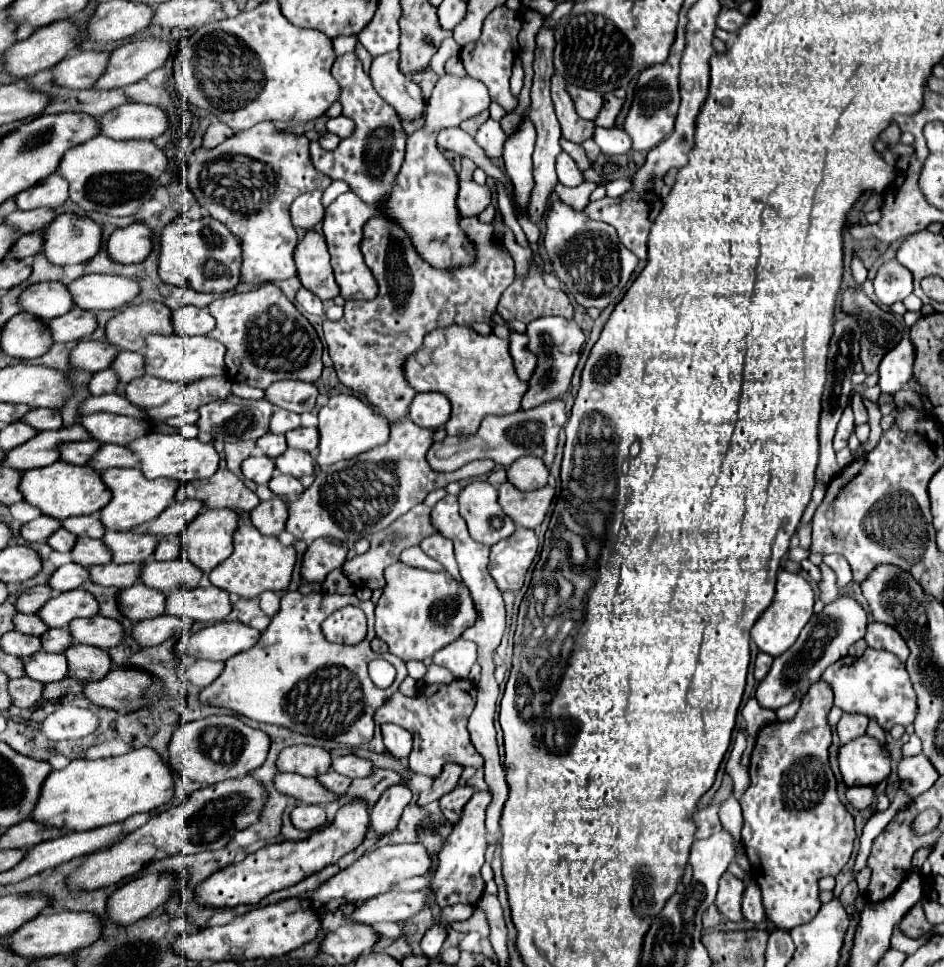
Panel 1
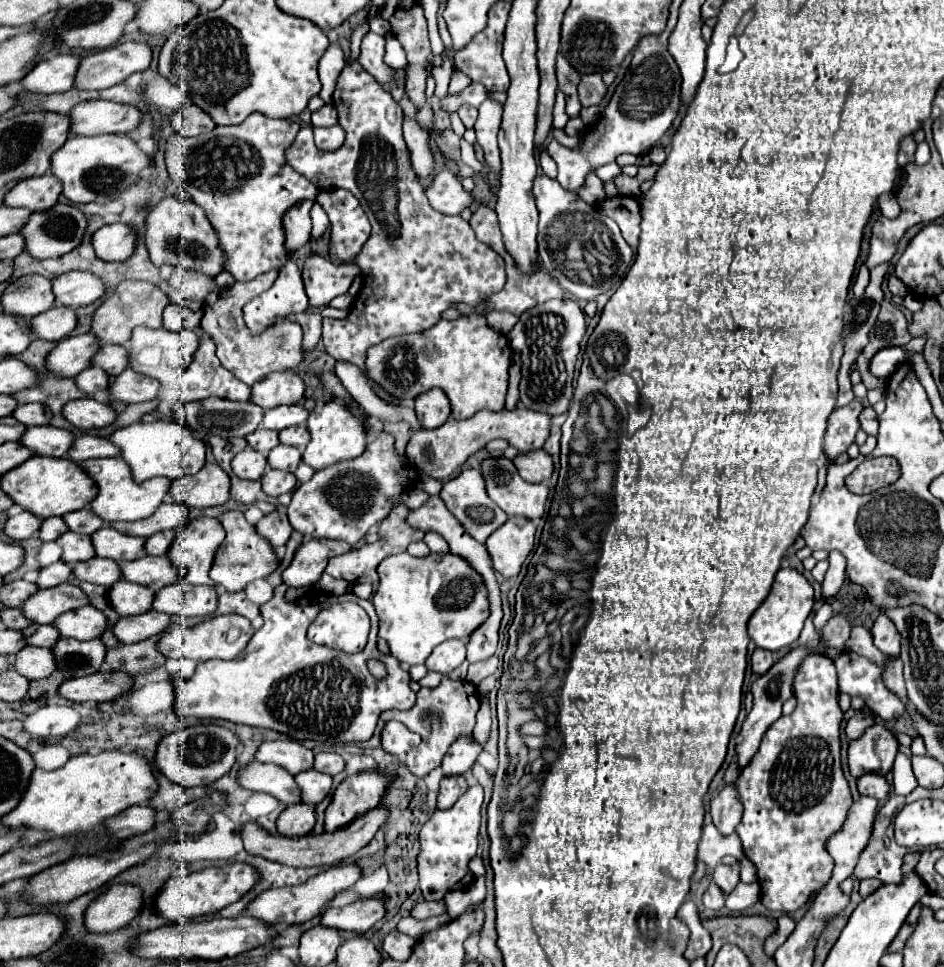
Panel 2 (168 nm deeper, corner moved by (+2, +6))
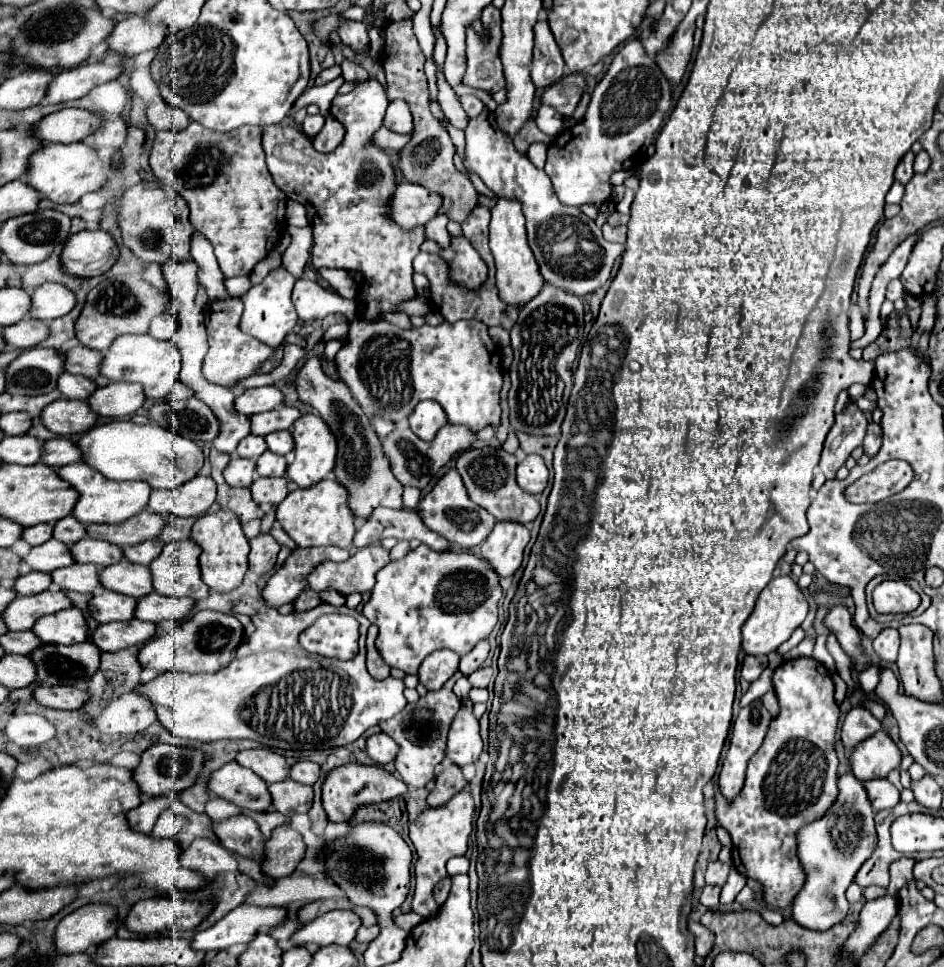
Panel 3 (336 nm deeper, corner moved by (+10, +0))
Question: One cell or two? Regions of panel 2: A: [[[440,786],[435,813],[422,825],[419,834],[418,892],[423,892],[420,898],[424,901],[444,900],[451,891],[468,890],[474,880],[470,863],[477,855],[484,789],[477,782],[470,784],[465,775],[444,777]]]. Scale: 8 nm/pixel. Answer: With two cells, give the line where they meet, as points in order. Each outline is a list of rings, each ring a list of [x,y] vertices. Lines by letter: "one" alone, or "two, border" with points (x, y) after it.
A: two, border (470, 784), (447, 809), (436, 809)

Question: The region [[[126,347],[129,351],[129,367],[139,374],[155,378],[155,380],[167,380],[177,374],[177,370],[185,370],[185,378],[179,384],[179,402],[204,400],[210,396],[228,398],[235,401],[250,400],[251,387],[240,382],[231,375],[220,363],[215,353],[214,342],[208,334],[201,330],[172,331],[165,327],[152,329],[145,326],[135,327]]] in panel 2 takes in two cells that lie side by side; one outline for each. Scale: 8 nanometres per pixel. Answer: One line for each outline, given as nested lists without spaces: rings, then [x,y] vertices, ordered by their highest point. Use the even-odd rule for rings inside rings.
[[[145,326],[135,327],[126,345],[129,351],[129,367],[155,380],[167,380],[167,378],[173,378],[177,370],[185,370],[193,363],[195,354],[201,345],[202,337],[198,336],[198,331],[172,331],[165,327],[158,329]]]
[[[198,330],[202,345],[198,348],[193,363],[187,368],[185,378],[179,384],[179,402],[204,400],[210,396],[235,401],[250,400],[251,387],[240,382],[220,363],[215,353],[214,342],[208,334]]]

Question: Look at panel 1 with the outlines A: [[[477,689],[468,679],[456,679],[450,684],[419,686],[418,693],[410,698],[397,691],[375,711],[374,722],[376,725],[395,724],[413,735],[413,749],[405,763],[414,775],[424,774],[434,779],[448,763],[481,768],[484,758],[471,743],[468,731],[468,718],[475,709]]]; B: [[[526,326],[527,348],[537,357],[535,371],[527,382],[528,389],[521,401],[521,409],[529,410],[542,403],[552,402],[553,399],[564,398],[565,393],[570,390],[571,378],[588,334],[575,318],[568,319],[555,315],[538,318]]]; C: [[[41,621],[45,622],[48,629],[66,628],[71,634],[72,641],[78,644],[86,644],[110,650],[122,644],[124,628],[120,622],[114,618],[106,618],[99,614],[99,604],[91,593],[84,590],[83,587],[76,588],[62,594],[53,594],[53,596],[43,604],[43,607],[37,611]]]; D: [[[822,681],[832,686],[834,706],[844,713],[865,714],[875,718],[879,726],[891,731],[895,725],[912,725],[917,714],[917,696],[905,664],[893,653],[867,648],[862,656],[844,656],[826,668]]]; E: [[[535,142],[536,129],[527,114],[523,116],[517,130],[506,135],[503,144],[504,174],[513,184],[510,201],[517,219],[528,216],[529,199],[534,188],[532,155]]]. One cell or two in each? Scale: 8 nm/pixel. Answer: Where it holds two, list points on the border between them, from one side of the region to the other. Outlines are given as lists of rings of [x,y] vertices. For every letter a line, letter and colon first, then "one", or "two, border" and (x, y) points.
A: one
B: one
C: two, border (98, 614), (78, 617), (73, 619), (68, 626)
D: one
E: one

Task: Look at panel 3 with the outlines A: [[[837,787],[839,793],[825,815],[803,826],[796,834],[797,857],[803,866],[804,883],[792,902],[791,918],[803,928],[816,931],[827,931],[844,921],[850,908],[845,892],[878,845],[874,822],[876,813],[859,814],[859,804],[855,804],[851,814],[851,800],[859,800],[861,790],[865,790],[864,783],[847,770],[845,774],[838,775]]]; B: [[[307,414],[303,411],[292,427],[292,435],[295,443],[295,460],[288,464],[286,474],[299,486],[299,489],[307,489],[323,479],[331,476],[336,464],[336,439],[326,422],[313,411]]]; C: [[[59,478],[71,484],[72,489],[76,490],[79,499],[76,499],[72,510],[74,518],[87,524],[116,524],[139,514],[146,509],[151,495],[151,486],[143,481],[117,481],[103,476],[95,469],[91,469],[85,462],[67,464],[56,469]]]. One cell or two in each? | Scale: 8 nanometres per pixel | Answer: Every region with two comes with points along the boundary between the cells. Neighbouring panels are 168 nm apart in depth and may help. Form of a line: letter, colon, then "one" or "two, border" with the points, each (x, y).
A: one
B: one
C: one

